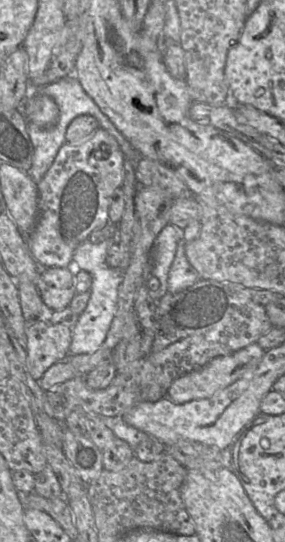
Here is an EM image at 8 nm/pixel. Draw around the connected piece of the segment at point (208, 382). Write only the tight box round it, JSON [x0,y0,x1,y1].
[167,343,265,404]

